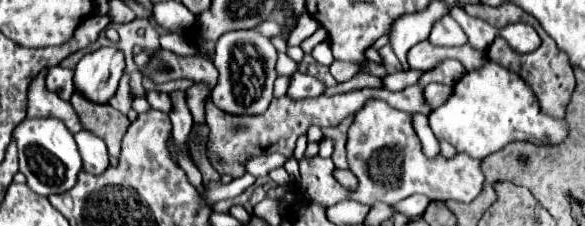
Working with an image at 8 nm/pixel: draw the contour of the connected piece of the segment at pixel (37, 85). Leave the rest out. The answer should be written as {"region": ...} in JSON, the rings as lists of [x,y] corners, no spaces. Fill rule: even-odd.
{"region":[[[43,68],[43,72],[39,72],[39,76],[35,76],[31,80],[31,88],[27,90],[27,98],[29,98],[27,118],[57,116],[59,120],[65,122],[65,126],[69,128],[71,134],[77,134],[81,130],[81,124],[79,124],[77,114],[73,112],[73,108],[71,108],[69,102],[61,100],[51,90],[47,90],[45,76],[47,76],[47,68]]]}

